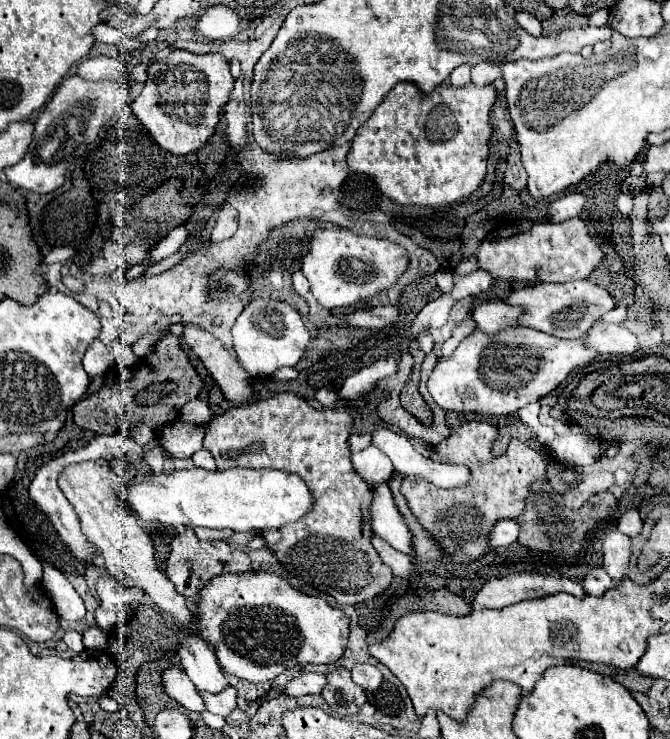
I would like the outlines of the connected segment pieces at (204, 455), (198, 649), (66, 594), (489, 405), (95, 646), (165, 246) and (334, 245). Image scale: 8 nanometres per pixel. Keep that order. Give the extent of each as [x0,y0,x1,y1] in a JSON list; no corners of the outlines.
[[192,450,216,470],[178,630,228,694],[44,564,86,620],[428,328,596,416],[82,628,106,650],[122,226,188,282],[302,228,408,308]]

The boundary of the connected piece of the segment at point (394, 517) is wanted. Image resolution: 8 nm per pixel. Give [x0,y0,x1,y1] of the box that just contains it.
[370,490,414,556]

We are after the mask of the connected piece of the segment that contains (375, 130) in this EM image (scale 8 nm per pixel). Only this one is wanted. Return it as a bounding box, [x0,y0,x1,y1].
[348,82,496,206]

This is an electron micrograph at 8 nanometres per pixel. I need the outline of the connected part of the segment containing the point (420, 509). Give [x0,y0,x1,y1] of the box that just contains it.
[400,422,550,564]

